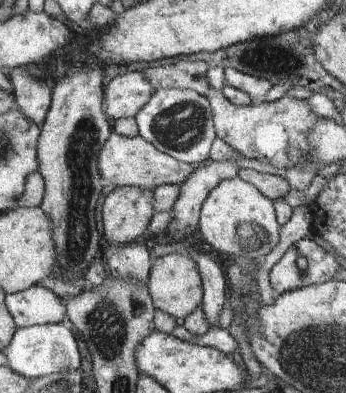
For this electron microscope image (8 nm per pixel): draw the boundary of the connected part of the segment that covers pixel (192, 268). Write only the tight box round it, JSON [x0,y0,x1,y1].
[147,253,203,319]

